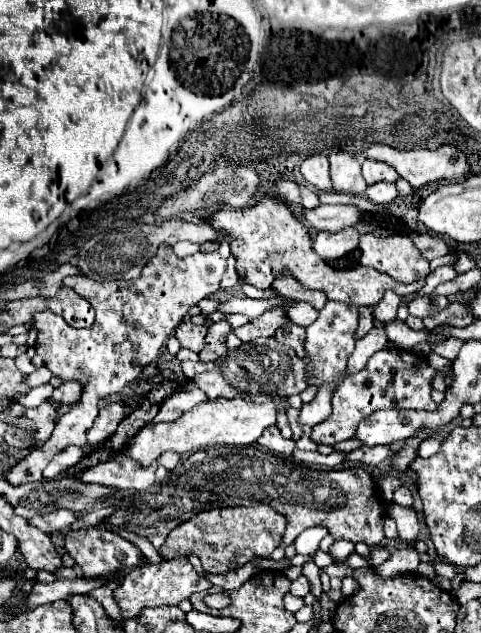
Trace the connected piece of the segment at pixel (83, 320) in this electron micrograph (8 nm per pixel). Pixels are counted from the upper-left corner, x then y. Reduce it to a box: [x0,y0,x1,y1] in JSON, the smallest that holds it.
[47,287,93,329]

